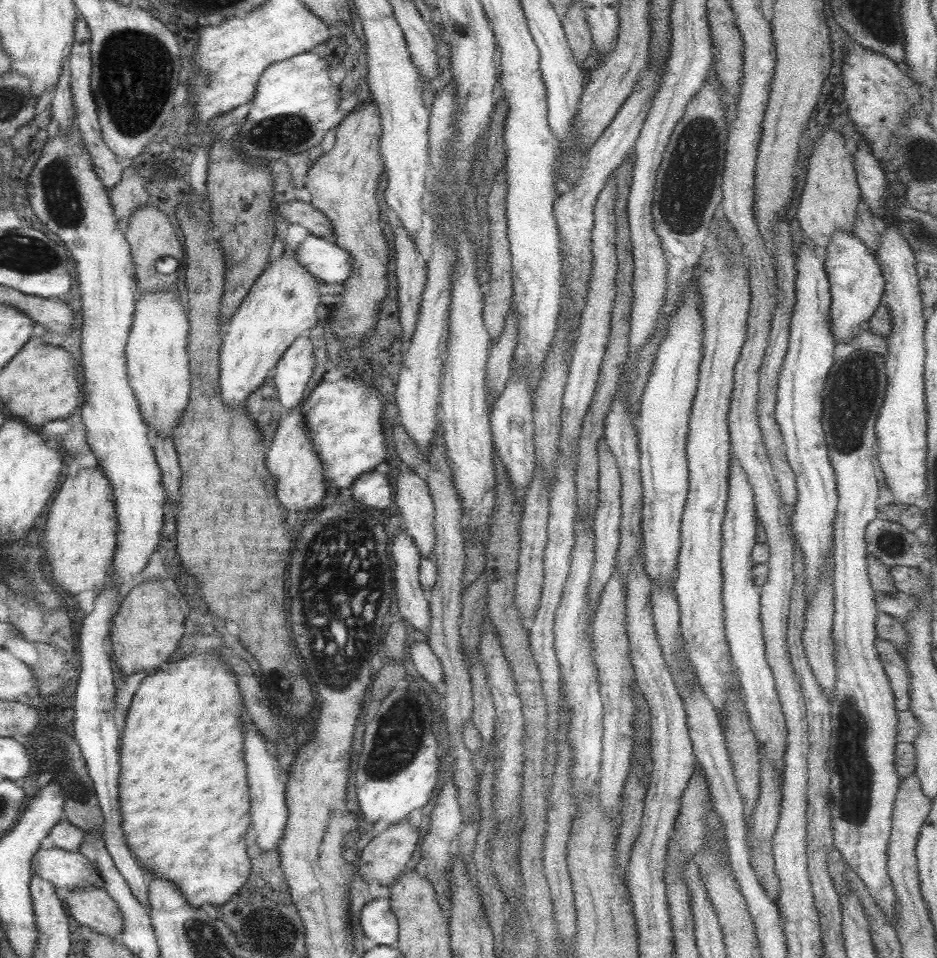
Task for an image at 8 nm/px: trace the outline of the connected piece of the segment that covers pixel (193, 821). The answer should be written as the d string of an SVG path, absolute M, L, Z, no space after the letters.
M213 649L203 653L191 653L187 657L175 662L167 662L165 672L158 668L155 672L143 677L126 713L120 719L119 740L119 772L117 779L117 804L120 827L127 848L140 862L144 870L154 878L172 882L180 896L191 908L200 908L201 904L219 906L225 904L247 880L250 871L250 862L246 853L246 842L243 838L247 824L249 824L249 798L247 798L247 782L245 782L245 762L243 762L243 732L241 732L241 699L234 674L223 662L217 660Z

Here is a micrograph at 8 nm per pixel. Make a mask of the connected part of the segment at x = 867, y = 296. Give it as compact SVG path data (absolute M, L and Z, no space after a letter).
M835 231L834 235L829 237L825 252L827 258L824 262L824 271L831 299L830 329L837 344L852 337L857 331L867 330L867 318L883 300L884 280L877 260L869 254L869 249L852 232Z

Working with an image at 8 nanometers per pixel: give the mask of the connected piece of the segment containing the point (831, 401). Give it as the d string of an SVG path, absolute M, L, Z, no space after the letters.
M854 349L845 358L834 359L827 373L822 390L822 413L820 423L827 445L827 456L835 476L837 506L832 523L832 579L833 609L831 638L835 646L834 666L836 668L835 686L830 702L830 740L828 793L830 794L830 825L834 849L839 852L847 866L861 879L869 896L877 908L894 926L895 896L886 869L886 846L890 833L890 816L900 778L894 769L895 727L897 722L894 698L881 661L874 647L876 639L875 619L879 612L874 604L874 591L866 573L864 532L867 524L875 519L878 507L875 506L879 494L879 482L875 477L878 469L876 458L871 456L874 424L879 407L883 402L885 374L884 357L878 354Z

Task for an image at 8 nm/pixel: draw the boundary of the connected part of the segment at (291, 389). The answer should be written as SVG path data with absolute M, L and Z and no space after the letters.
M303 333L291 341L274 366L271 379L277 403L284 411L301 403L305 384L314 367L314 349Z

